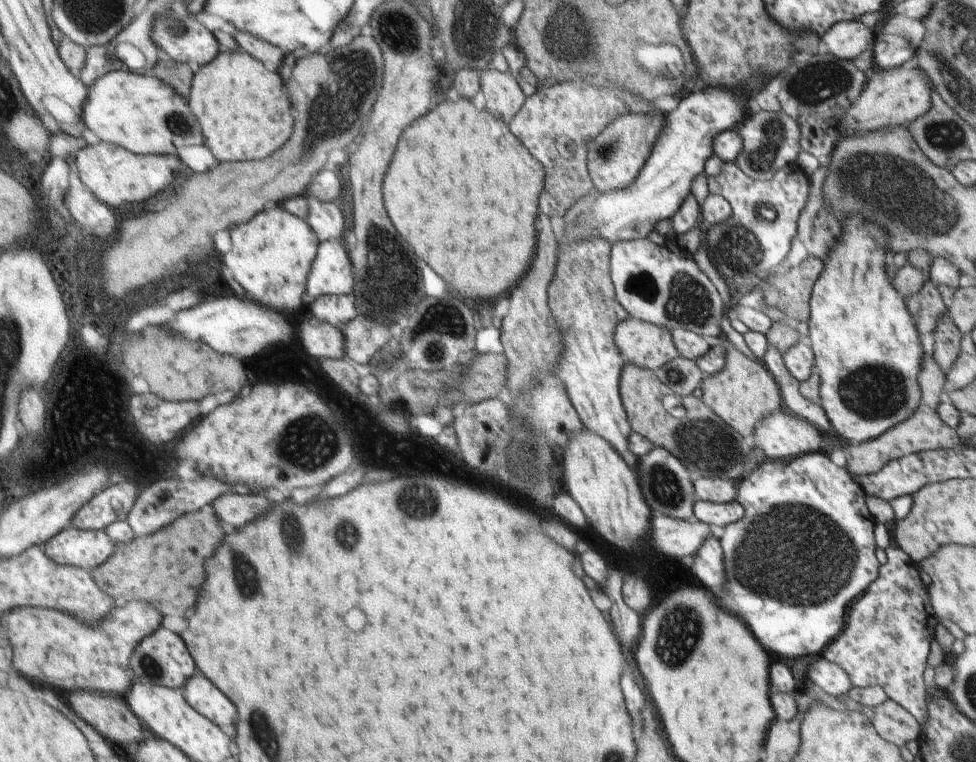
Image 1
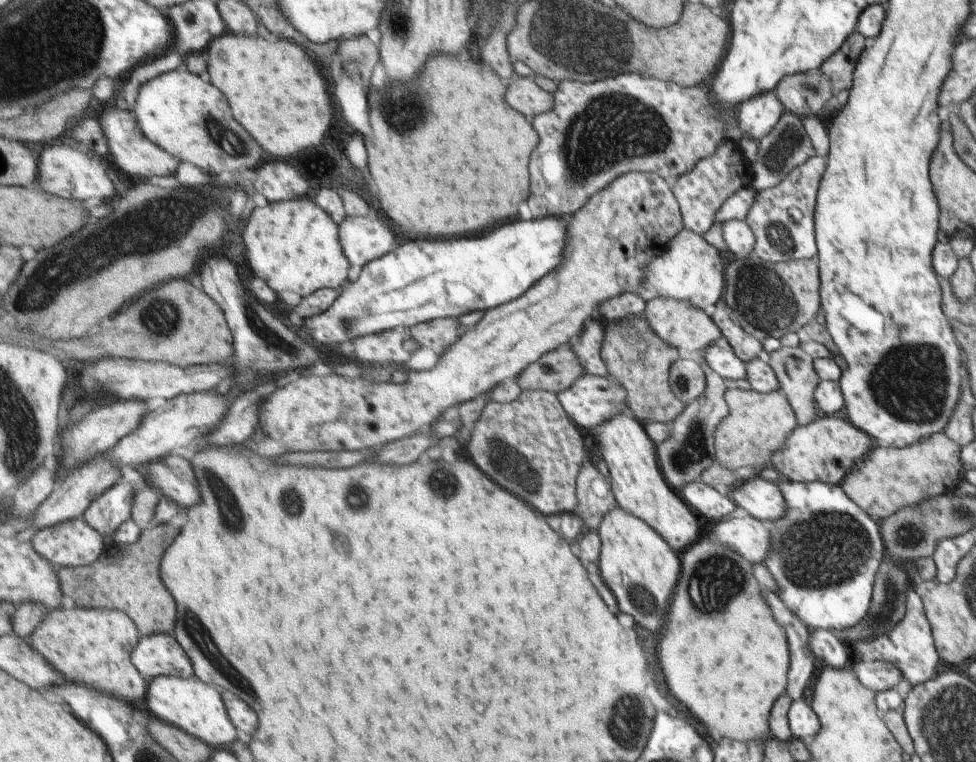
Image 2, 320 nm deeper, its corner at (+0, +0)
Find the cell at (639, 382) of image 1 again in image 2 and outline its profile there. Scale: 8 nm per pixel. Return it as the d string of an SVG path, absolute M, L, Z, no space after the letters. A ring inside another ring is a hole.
M643 315L617 320L613 325L615 328L608 324L603 329L600 345L607 376L625 390L625 406L636 420L670 424L685 408L685 404L677 400L668 388L668 369L677 361L677 350L652 332Z

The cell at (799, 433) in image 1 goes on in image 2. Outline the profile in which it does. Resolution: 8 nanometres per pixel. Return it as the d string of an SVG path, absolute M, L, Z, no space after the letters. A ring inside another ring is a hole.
M820 415L809 424L805 426L798 425L797 428L791 432L789 438L785 438L783 448L779 448L773 452L771 458L771 467L784 479L791 480L791 482L823 482L826 484L840 485L843 474L853 466L853 462L857 458L861 458L871 446L871 440L867 438L867 434L860 432L859 429L849 424L846 420L841 420L837 416Z

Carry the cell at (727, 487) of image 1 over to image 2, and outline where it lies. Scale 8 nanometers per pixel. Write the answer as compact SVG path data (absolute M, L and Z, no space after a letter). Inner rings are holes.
M757 475L747 476L738 482L728 497L738 512L766 523L781 518L787 508L777 485Z

